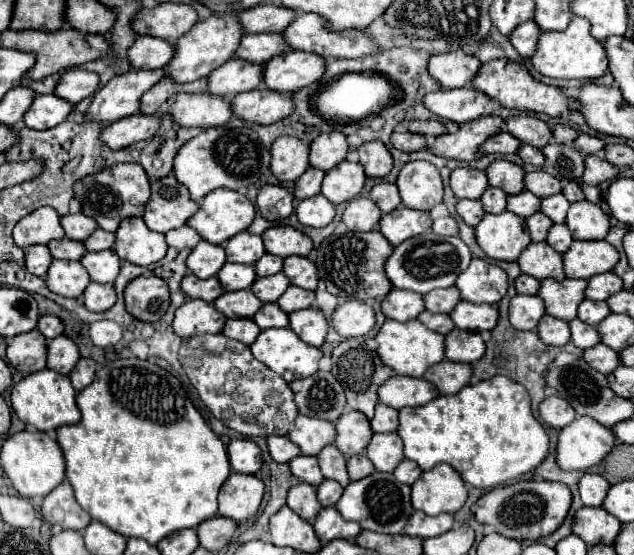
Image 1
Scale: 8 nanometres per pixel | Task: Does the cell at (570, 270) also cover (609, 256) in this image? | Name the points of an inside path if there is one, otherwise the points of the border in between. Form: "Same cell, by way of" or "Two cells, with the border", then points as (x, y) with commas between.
Same cell, by way of (590, 254), (608, 254)

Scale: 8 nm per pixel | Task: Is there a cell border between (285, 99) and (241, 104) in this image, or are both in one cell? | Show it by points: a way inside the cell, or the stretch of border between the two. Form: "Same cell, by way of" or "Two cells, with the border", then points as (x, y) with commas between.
Same cell, by way of (257, 104)

